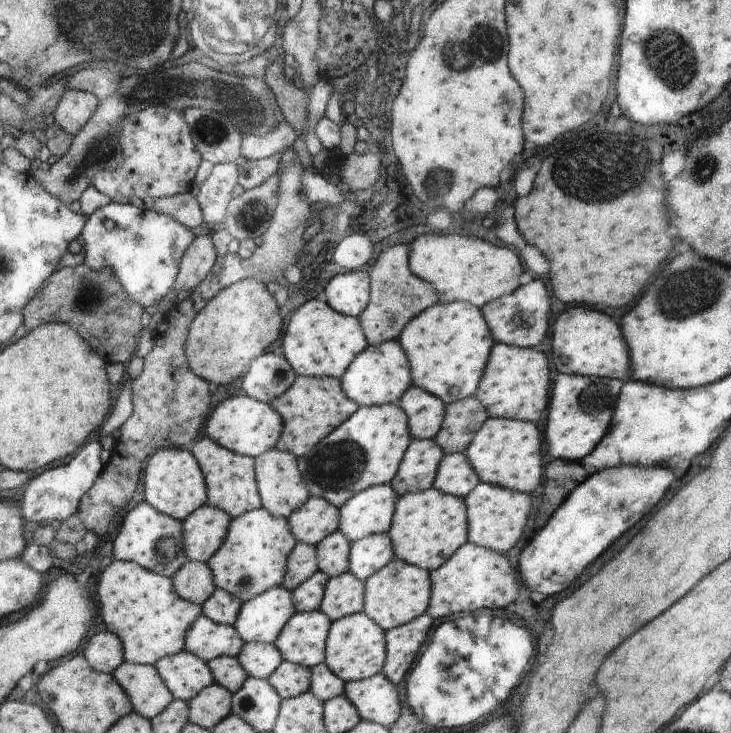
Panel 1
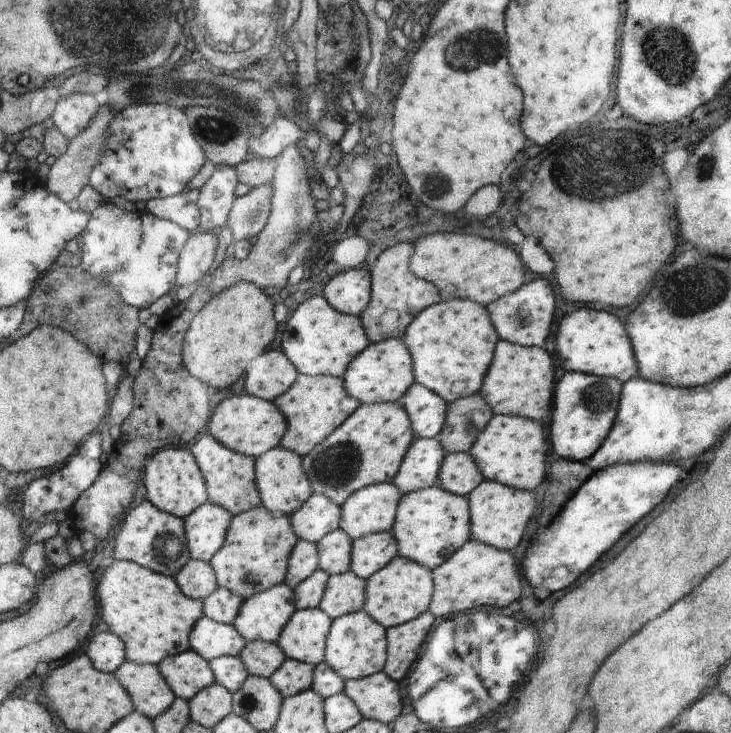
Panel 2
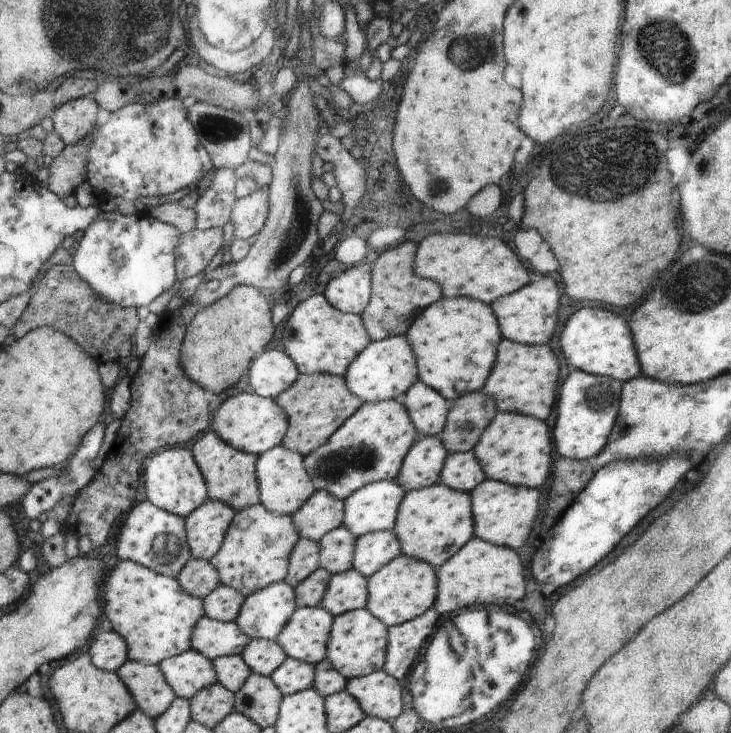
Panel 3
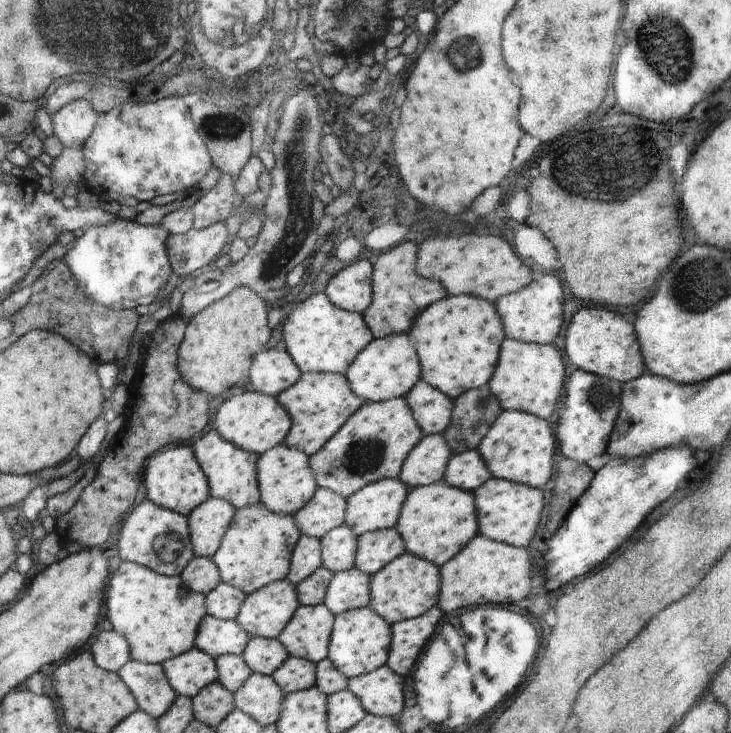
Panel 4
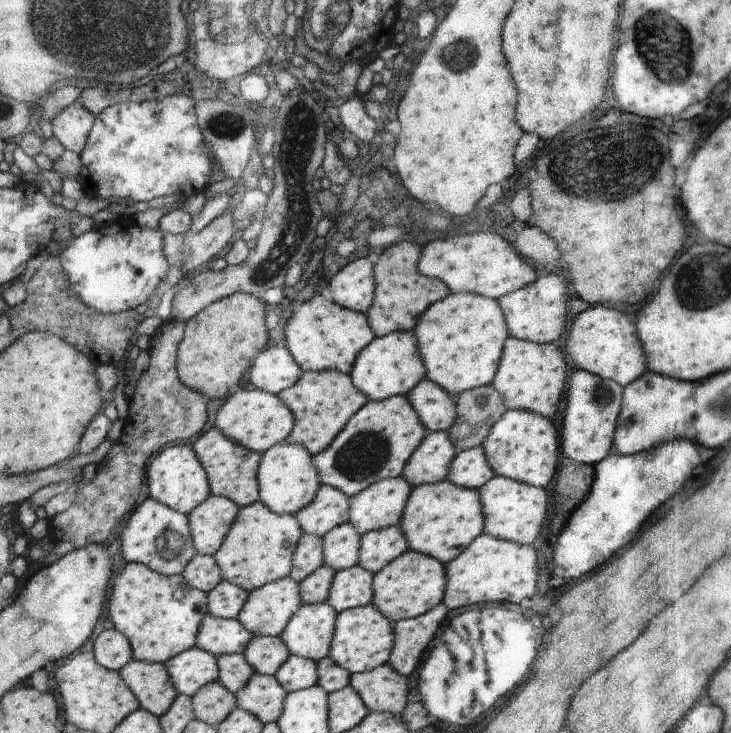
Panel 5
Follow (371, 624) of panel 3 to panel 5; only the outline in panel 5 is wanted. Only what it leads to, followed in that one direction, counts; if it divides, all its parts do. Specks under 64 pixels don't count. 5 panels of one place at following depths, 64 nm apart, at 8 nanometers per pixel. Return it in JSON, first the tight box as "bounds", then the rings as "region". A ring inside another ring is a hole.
{"bounds":[332,606,395,673],"region":[[[376,606],[351,608],[338,614],[335,636],[332,638],[332,660],[349,673],[364,673],[390,661],[395,648],[395,625]]]}

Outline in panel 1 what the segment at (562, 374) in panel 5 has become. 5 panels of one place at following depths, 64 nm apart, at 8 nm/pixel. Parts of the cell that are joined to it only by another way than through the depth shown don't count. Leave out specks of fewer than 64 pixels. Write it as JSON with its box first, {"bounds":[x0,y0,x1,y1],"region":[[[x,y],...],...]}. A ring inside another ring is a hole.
{"bounds":[475,343,550,424],"region":[[[495,343],[488,358],[486,372],[479,382],[475,397],[483,403],[489,417],[502,417],[536,424],[548,408],[550,366],[548,358],[535,348],[518,348]]]}

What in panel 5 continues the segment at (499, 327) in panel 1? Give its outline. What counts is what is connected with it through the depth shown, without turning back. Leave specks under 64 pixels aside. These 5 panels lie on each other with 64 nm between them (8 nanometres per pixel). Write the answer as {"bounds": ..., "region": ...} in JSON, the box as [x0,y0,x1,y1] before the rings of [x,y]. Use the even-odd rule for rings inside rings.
{"bounds":[497,273,568,343],"region":[[[542,273],[531,285],[508,293],[497,301],[504,302],[504,314],[508,314],[508,332],[514,338],[535,343],[554,343],[566,324],[568,286],[560,274]]]}

